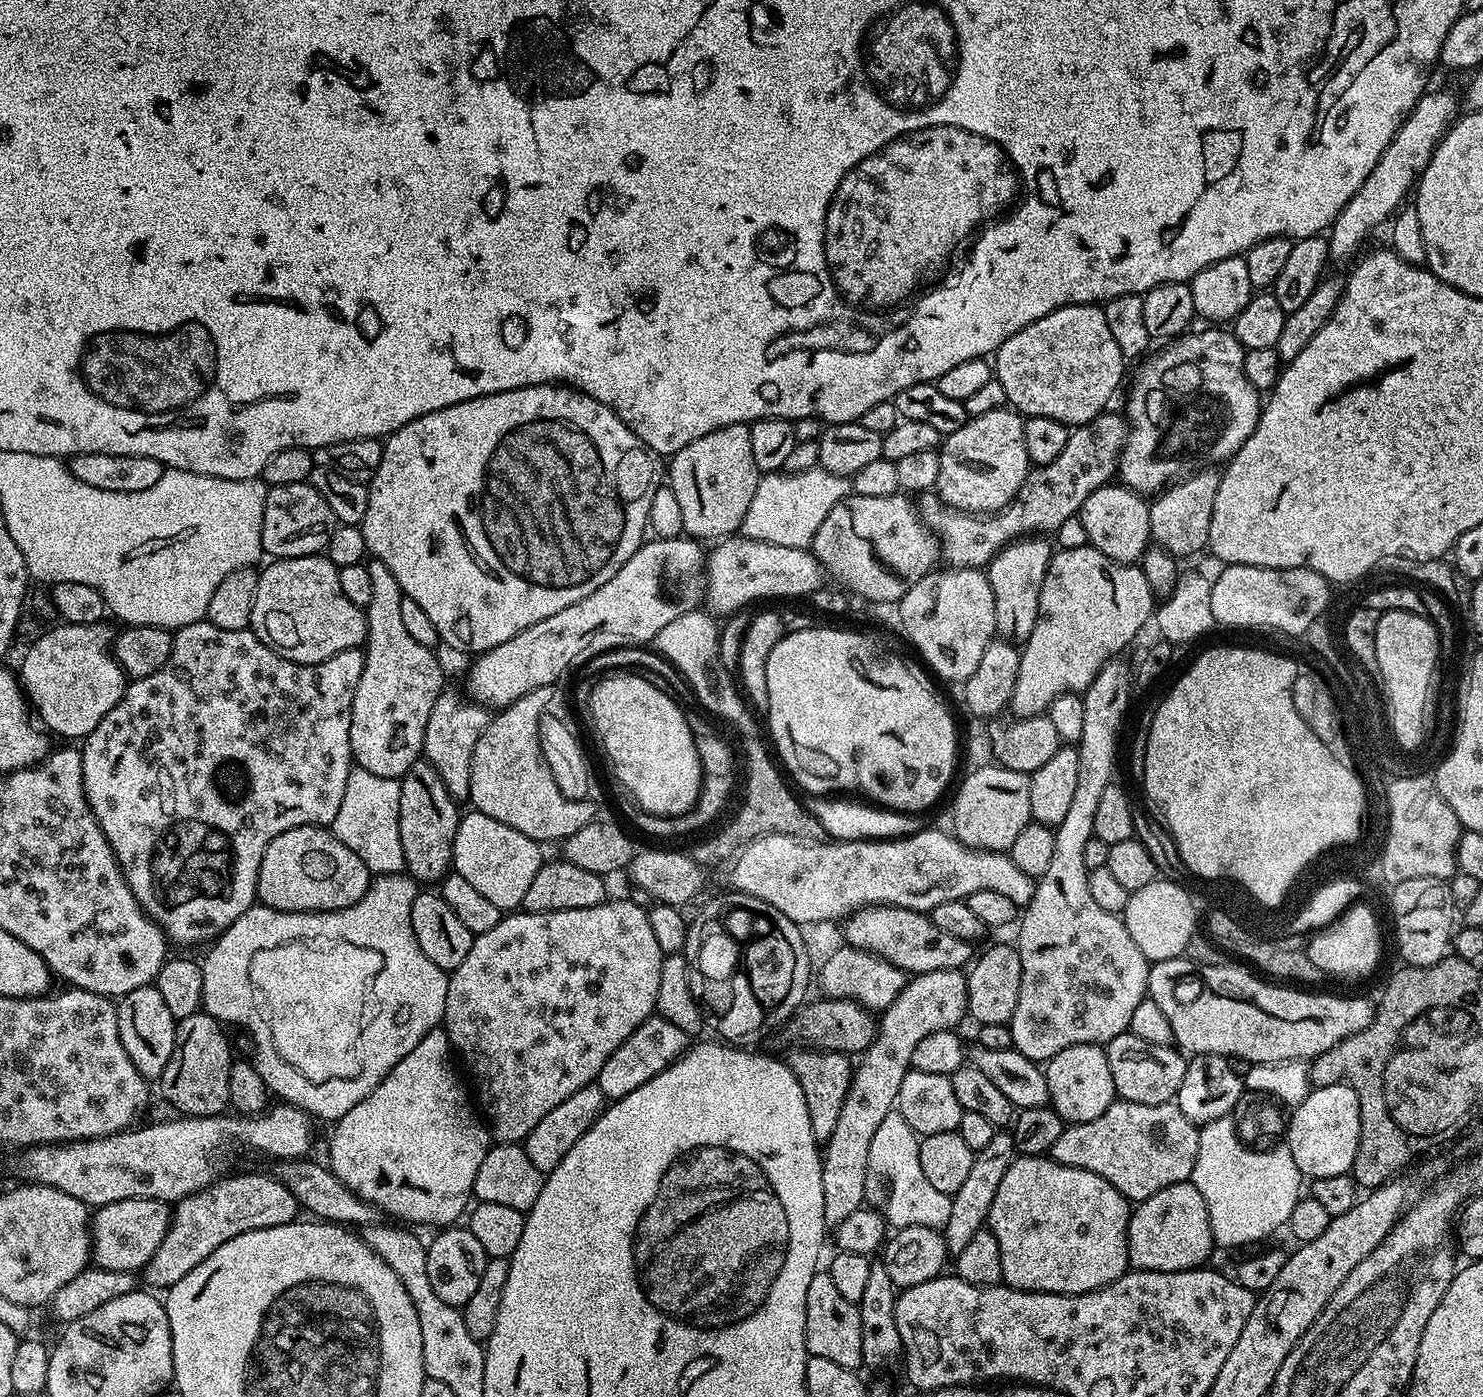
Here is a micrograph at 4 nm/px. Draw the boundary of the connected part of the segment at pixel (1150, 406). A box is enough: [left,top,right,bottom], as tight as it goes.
[1118,326,1262,494]

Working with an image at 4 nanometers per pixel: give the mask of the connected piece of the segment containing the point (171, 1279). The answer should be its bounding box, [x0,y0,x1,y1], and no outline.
[142,1175,301,1290]

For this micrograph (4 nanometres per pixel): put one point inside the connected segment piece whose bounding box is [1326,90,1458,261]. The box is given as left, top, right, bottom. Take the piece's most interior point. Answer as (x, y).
(1377, 201)

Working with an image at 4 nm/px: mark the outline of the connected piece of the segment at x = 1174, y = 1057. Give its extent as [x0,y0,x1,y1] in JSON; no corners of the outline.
[1104,1034,1187,1106]

